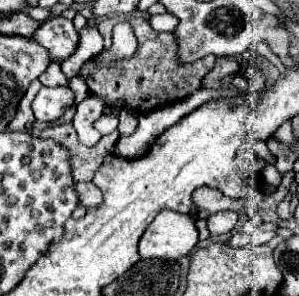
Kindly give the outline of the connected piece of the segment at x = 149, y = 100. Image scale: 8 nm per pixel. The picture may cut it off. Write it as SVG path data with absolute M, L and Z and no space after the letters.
M125 17L125 21L131 25L137 41L139 41L139 49L137 53L125 61L119 63L111 69L93 69L91 61L87 61L81 71L89 73L87 77L87 85L89 91L93 95L101 95L105 97L109 107L115 109L129 109L129 111L137 111L137 113L145 113L151 111L155 107L185 99L187 95L195 93L201 83L203 77L209 69L213 69L215 65L215 57L207 55L197 59L195 63L181 63L177 57L177 49L179 49L179 39L173 33L157 33L147 19L141 17Z

